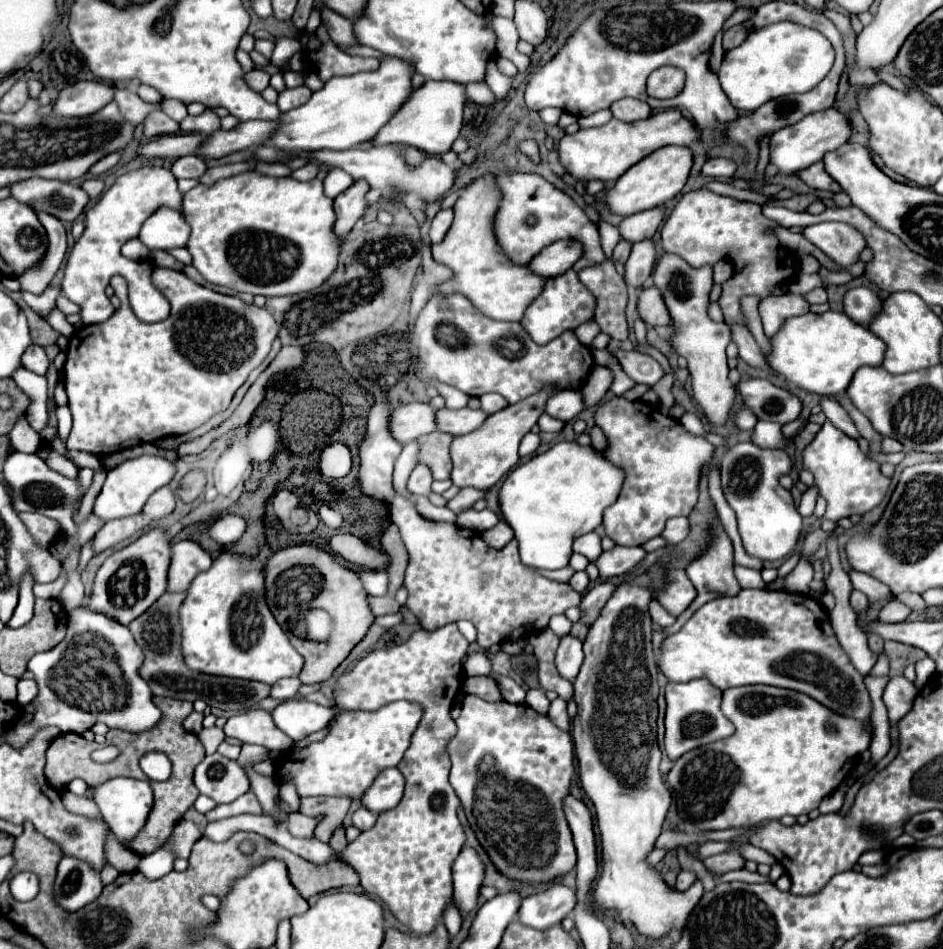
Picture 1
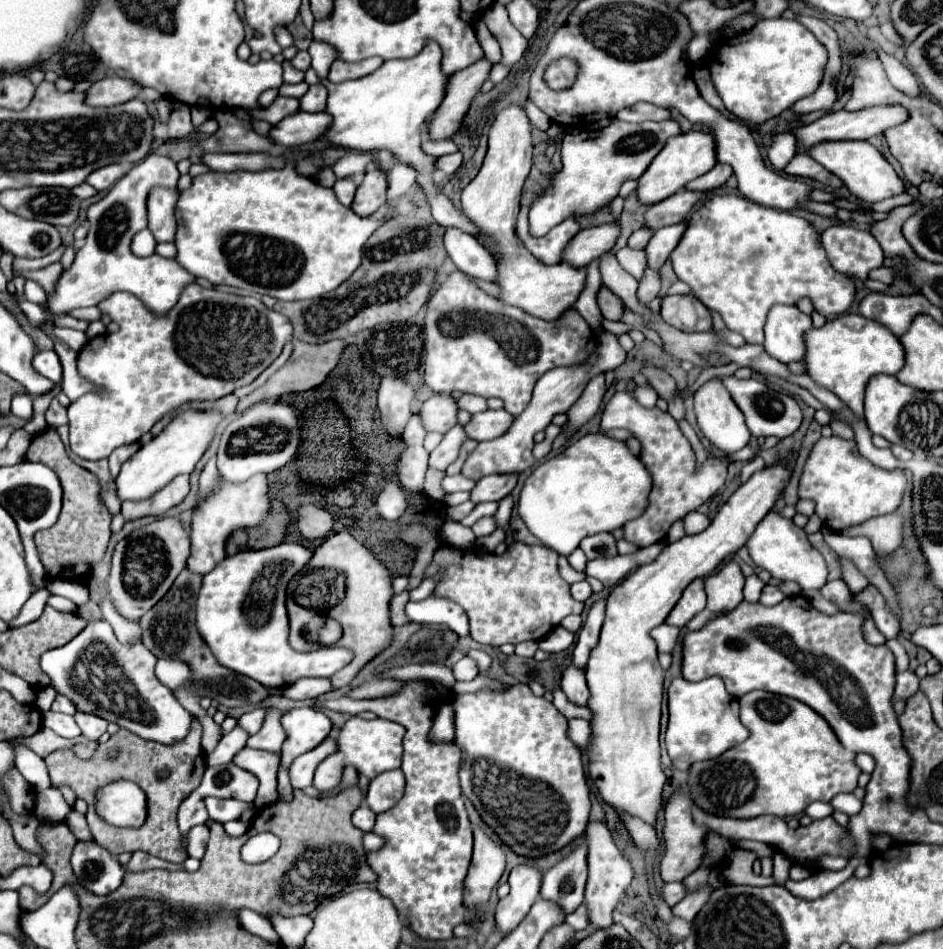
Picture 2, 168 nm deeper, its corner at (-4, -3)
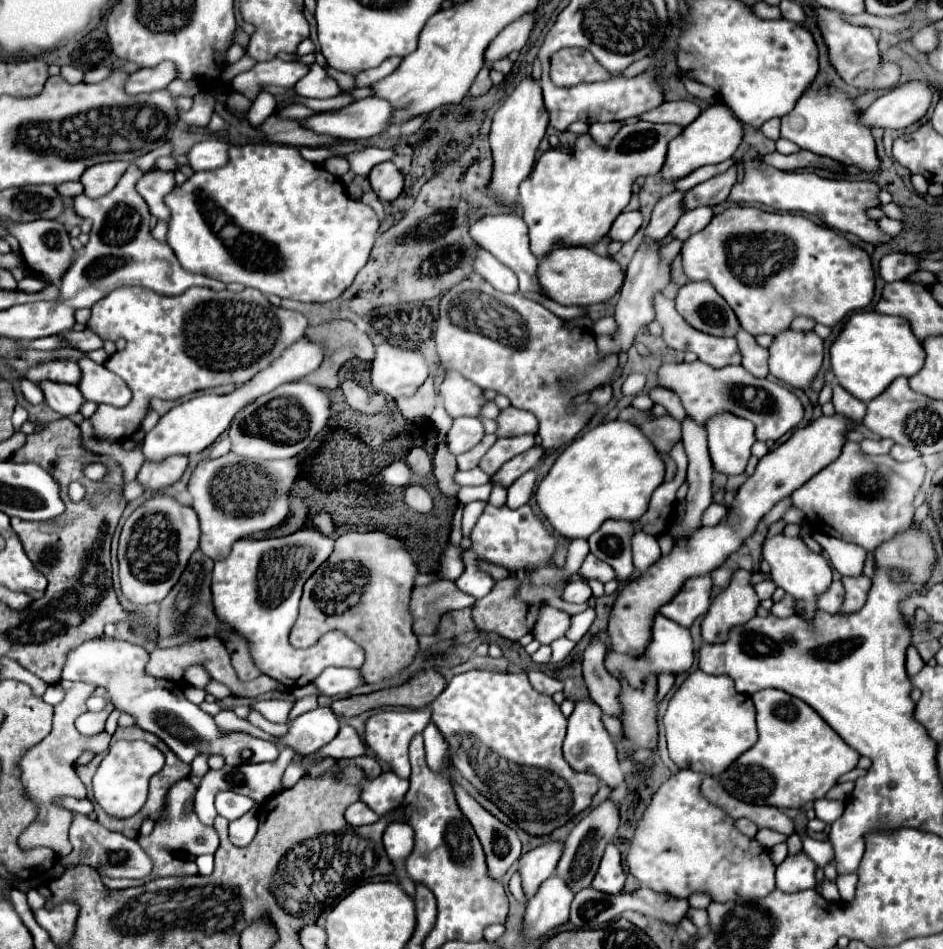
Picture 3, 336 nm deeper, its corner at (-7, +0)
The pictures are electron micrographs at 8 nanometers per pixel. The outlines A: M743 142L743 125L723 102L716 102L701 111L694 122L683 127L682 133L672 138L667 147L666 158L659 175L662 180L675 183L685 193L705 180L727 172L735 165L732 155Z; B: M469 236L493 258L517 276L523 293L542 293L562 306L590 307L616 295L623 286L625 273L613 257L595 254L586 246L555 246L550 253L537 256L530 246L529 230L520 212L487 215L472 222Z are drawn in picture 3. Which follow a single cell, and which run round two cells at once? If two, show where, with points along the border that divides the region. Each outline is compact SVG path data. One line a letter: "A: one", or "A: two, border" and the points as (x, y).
A: two, border (731, 158), (724, 159), (718, 163), (701, 165), (674, 182)
B: two, border (540, 256), (535, 274), (541, 292)

